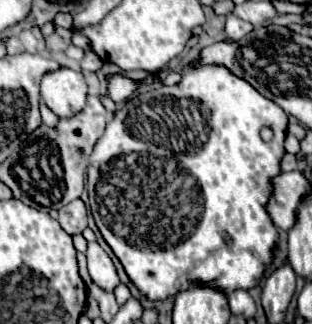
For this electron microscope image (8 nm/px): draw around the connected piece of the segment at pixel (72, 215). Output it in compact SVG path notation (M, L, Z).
M73 200L59 210L59 224L67 234L81 234L87 228L87 210L83 200Z

